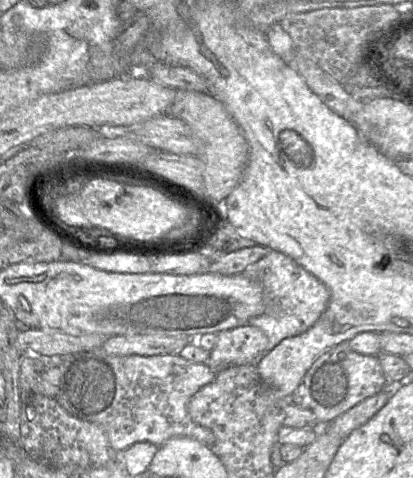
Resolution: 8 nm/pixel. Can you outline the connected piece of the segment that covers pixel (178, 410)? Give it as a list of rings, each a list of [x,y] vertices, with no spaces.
[[[101,347],[45,359],[47,366],[57,365],[62,371],[56,401],[72,416],[101,427],[116,451],[123,452],[137,442],[150,442],[161,447],[175,437],[193,438],[209,447],[214,443],[212,431],[195,423],[188,413],[192,396],[215,379],[217,372],[206,363],[188,361],[176,354],[117,356],[106,353]]]

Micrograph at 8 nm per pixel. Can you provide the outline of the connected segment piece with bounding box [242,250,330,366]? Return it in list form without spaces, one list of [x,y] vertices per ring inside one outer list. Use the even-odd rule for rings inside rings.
[[[274,250],[248,266],[242,274],[256,283],[263,293],[263,313],[247,323],[262,330],[268,339],[266,351],[253,363],[256,366],[282,340],[299,335],[312,327],[327,308],[330,292],[323,282],[292,258]]]

